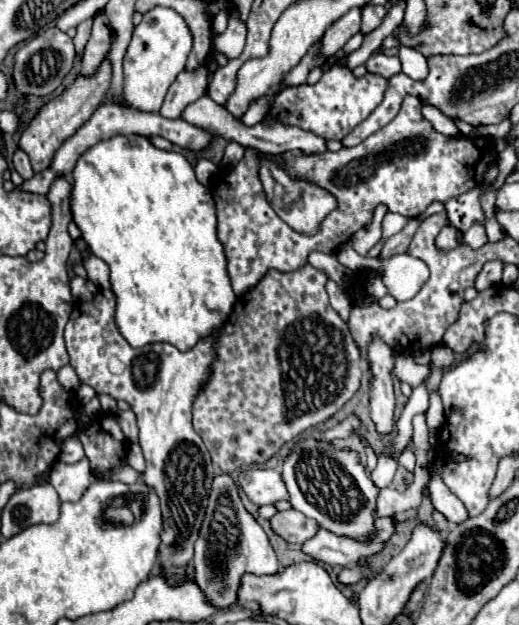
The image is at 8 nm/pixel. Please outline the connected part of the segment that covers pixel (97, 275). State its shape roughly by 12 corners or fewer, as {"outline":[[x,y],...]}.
{"outline":[[94,253],[82,259],[88,279],[100,289],[110,287],[108,265]]}

